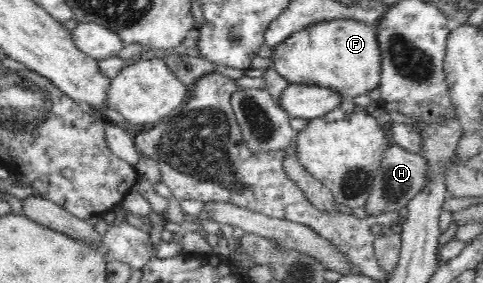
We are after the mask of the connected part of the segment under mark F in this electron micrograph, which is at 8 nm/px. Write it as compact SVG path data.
M334 19L291 34L273 48L271 61L290 84L324 86L345 99L362 96L379 86L382 51L375 26L354 19Z

